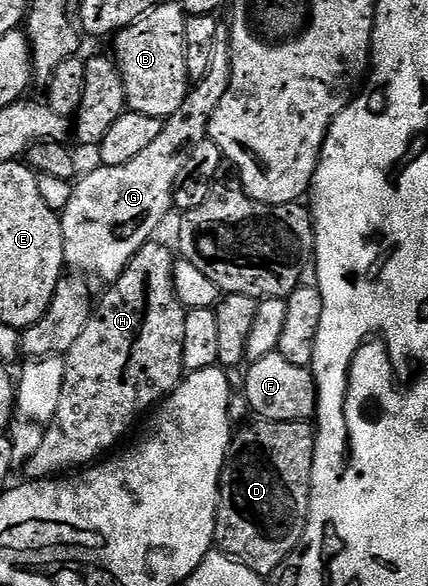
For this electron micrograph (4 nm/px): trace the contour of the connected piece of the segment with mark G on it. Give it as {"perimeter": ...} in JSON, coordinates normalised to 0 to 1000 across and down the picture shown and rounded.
{"perimeter":[[[519,44],[500,67],[486,126],[477,126],[477,133],[446,148],[444,159],[430,167],[430,181],[421,181],[411,195],[386,200],[374,230],[334,259],[318,263],[308,276],[290,276],[290,283],[227,283],[173,314],[173,329],[159,341],[159,352],[140,363],[140,374],[150,399],[150,440],[175,466],[199,468],[210,474],[222,471],[229,478],[248,478],[245,481],[273,478],[308,439],[357,404],[350,401],[386,379],[388,367],[407,355],[407,319],[421,304],[421,290],[430,290],[439,263],[449,263],[449,256],[458,256],[467,242],[486,237],[491,203],[495,195],[505,195],[505,181],[514,181],[514,167],[533,160],[540,126],[537,49]]]}

